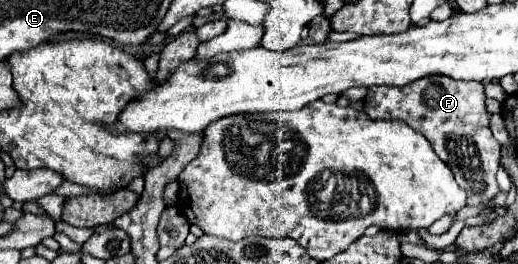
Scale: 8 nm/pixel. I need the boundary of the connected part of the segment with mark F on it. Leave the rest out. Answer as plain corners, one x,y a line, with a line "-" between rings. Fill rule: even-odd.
423,77
423,81
407,87
373,86
365,97
365,113
371,119
401,119
427,137
439,159
453,171
455,181
467,191
467,205
487,203
499,193
495,173
499,169
501,147
489,129
483,83

